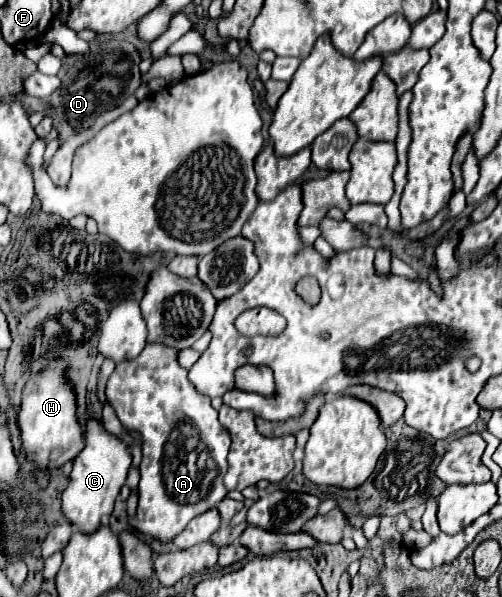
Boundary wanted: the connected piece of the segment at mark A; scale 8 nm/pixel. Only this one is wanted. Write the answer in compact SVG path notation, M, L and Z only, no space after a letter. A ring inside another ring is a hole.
M147 344L135 360L123 360L115 366L107 380L107 400L117 412L119 420L143 436L143 462L139 482L139 508L137 516L129 518L137 532L151 534L161 542L175 538L195 516L215 508L227 494L223 486L223 474L227 470L229 454L229 432L219 424L217 410L211 406L211 398L199 394L195 384L189 380L189 370L177 360L179 350L167 348L165 344Z

